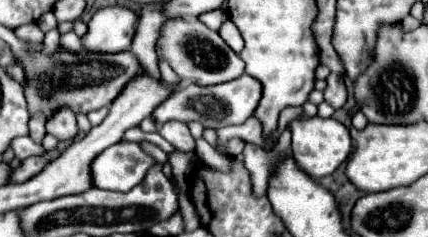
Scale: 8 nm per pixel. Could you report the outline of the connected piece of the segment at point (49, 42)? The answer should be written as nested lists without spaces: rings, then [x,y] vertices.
[[[57,28],[47,32],[43,40],[44,47],[42,53],[45,55],[51,54],[59,45],[59,40],[60,34]]]

